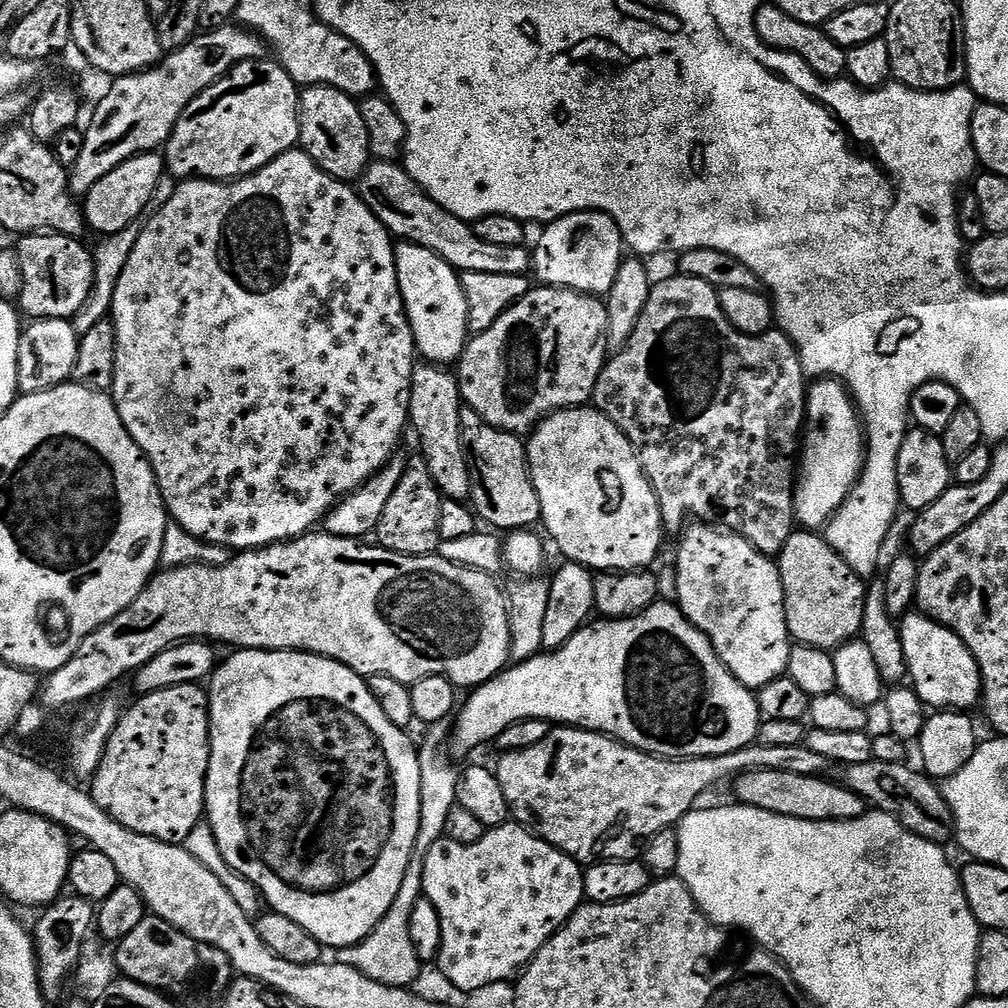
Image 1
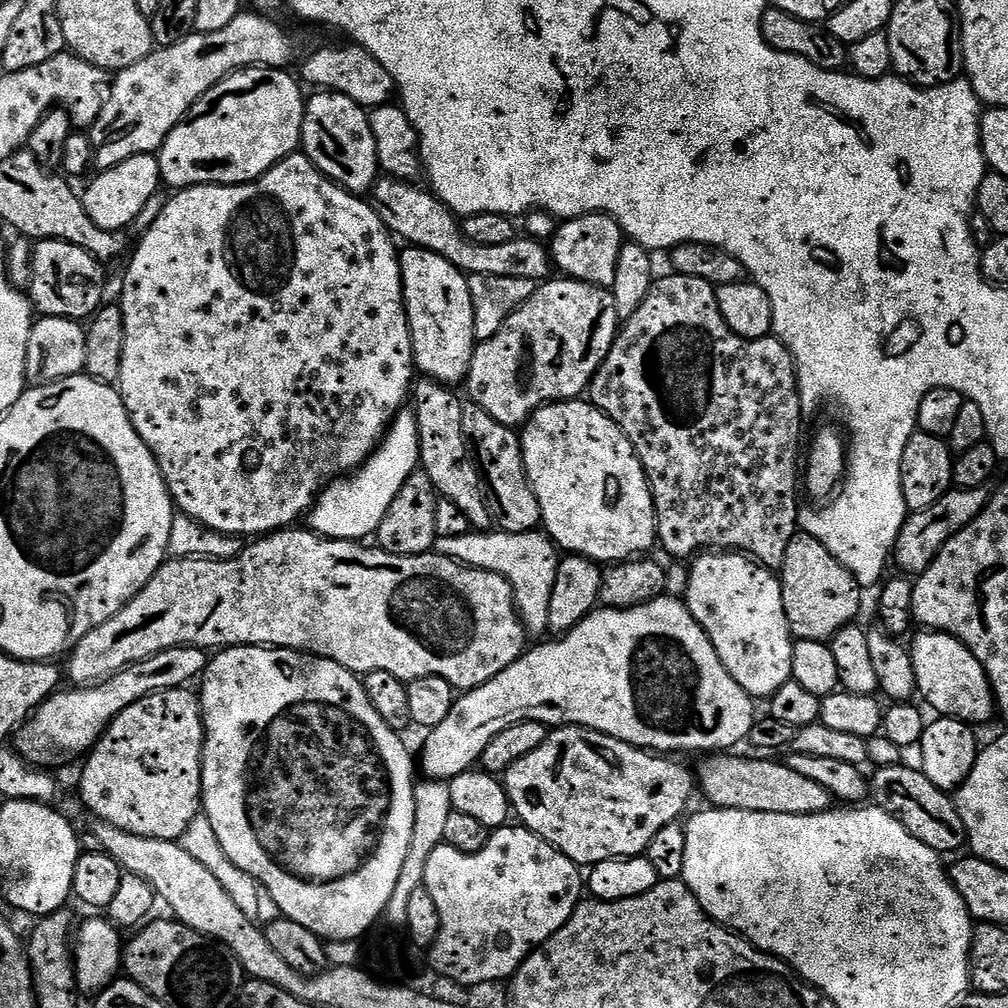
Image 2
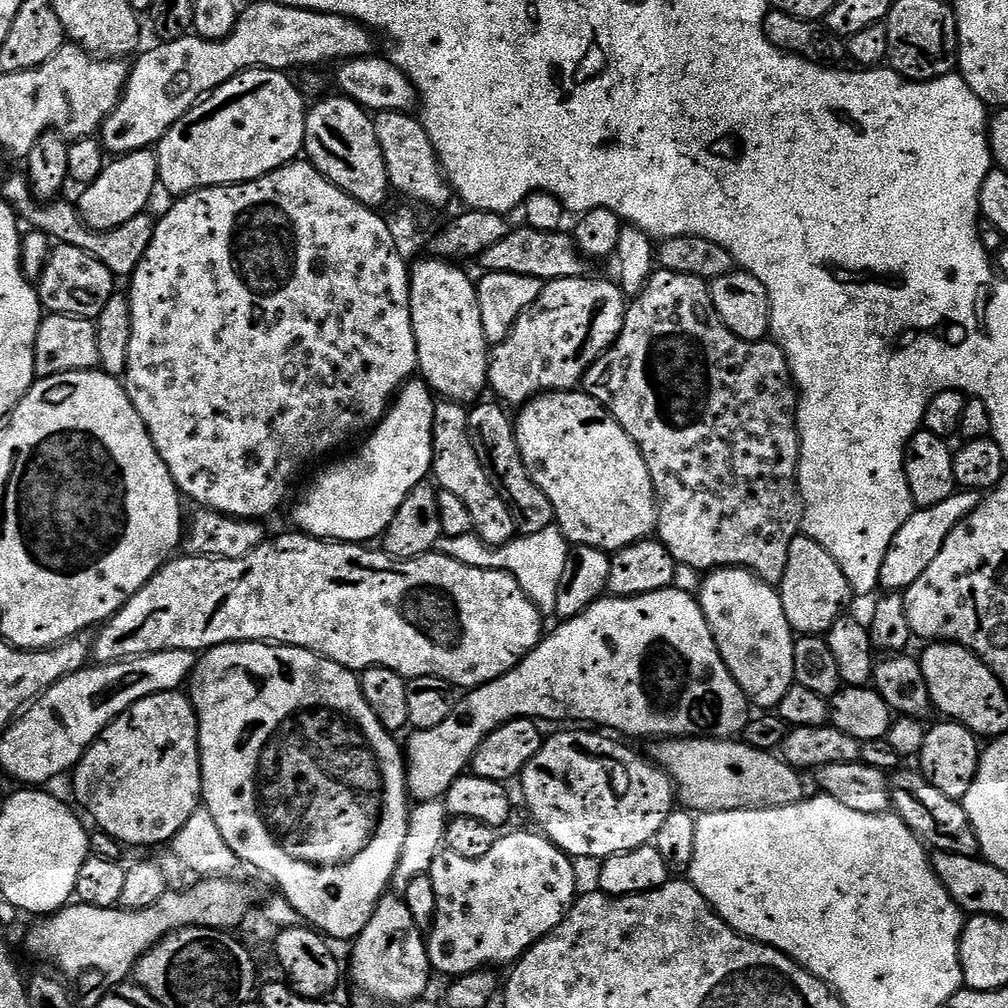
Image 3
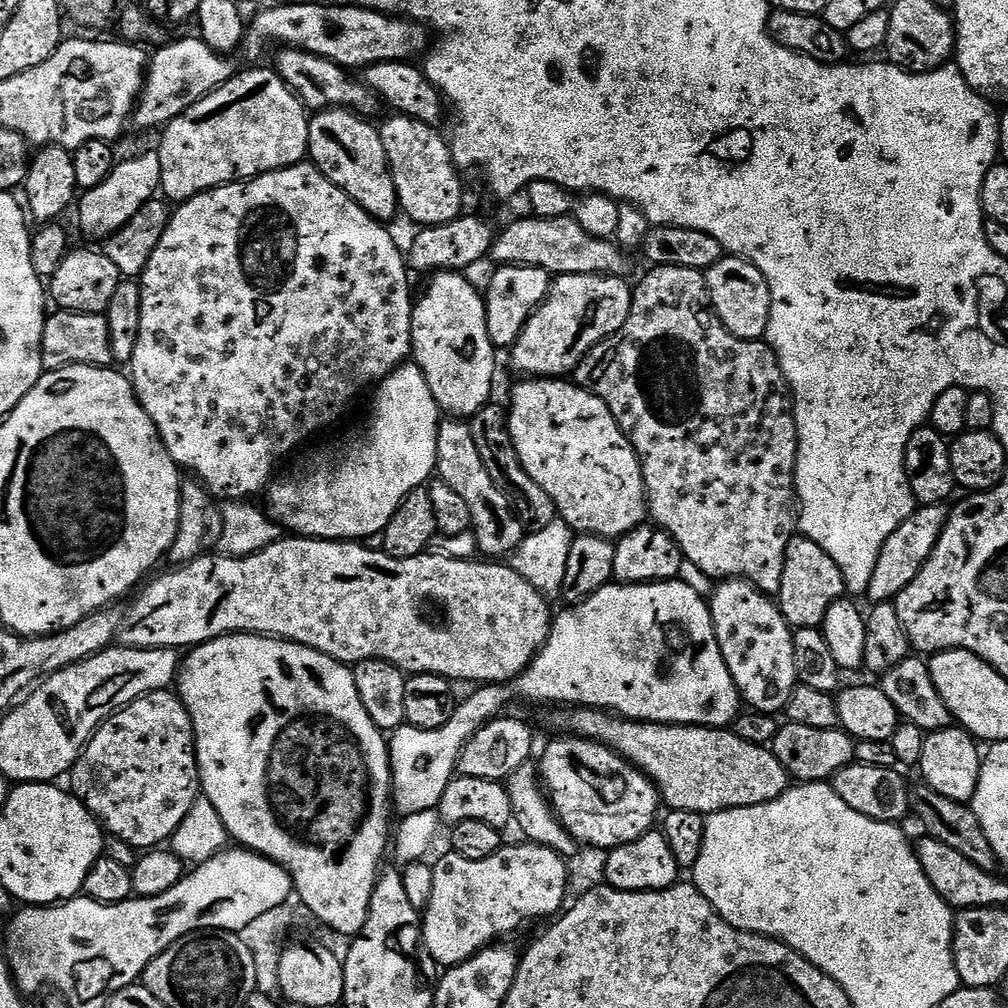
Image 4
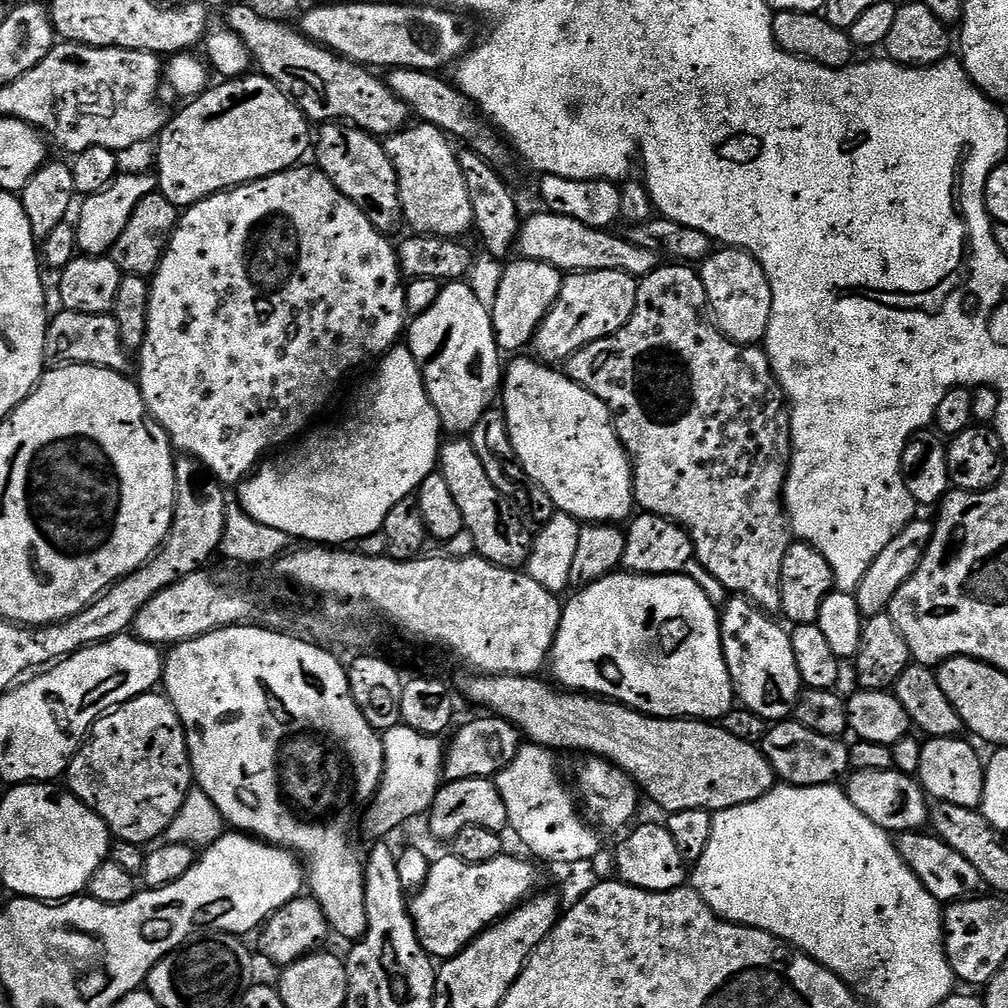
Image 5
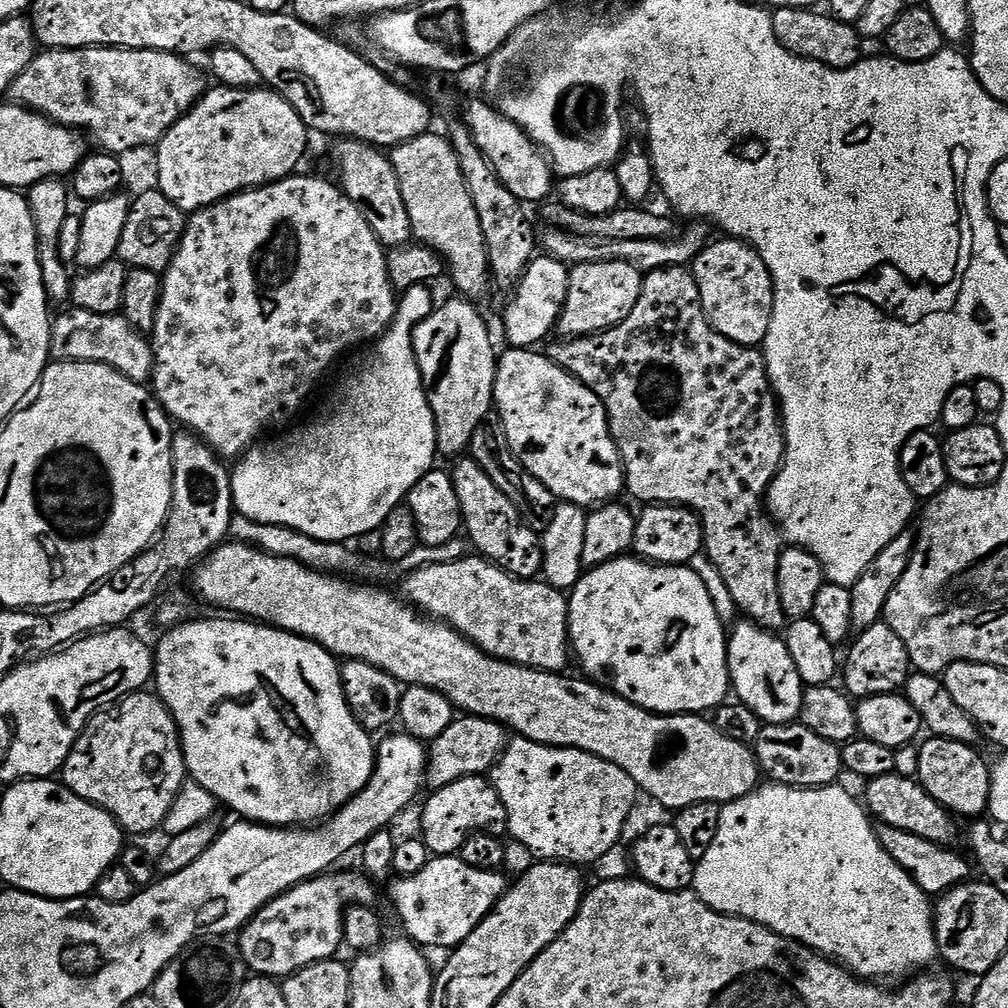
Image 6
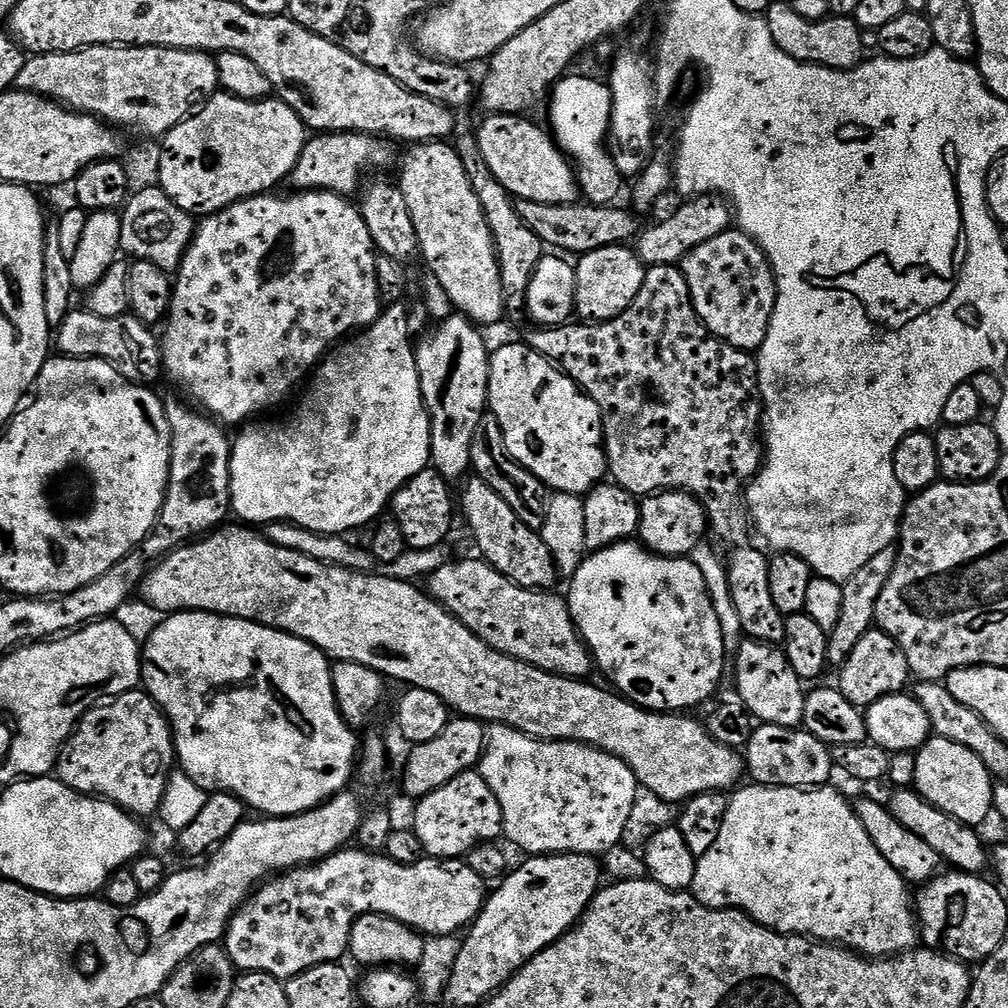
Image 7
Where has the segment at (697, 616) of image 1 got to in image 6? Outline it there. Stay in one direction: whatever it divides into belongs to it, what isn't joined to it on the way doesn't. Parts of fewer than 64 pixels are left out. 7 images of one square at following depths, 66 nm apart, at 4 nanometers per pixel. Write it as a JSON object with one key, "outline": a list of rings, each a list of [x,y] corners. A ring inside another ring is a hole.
{"outline":[[[752,620],[731,625],[728,637],[728,678],[739,703],[750,706],[765,724],[791,724],[800,715],[805,685],[790,658],[786,642],[777,633],[767,632]]]}

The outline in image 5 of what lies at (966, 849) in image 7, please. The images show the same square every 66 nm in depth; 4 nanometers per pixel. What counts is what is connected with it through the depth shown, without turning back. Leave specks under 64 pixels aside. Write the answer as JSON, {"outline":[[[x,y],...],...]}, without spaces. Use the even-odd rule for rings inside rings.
{"outline":[[[895,768],[853,771],[847,780],[846,791],[850,802],[854,802],[858,811],[866,814],[866,818],[870,818],[870,822],[874,822],[874,826],[878,826],[884,832],[911,832],[923,829],[928,824],[929,797],[919,783],[904,772],[898,772]]]}

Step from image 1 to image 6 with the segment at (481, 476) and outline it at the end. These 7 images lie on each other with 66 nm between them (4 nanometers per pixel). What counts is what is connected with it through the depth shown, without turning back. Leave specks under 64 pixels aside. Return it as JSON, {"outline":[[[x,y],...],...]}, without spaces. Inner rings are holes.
{"outline":[[[489,414],[478,426],[478,430],[474,430],[470,456],[478,462],[478,466],[482,466],[482,470],[486,470],[490,482],[494,482],[494,486],[498,486],[498,490],[502,490],[502,494],[506,494],[506,498],[514,502],[514,510],[518,510],[523,523],[541,534],[548,529],[554,507],[552,492],[546,490],[546,486],[542,486],[542,482],[538,482],[538,478],[531,476],[518,462],[518,458],[510,450],[510,442],[499,416]]]}

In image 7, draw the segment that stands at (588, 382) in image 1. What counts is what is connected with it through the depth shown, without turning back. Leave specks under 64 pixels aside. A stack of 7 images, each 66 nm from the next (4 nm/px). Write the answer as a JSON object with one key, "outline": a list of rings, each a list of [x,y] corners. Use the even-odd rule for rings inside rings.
{"outline":[[[615,244],[602,250],[590,250],[579,257],[574,264],[576,270],[575,315],[584,322],[599,322],[618,318],[638,298],[638,290],[642,290],[642,282],[646,265],[631,247]]]}

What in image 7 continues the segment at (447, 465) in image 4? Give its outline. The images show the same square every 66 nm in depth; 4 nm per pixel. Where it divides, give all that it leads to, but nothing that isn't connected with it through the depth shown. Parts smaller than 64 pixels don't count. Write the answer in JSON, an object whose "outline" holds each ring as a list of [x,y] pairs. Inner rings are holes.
{"outline":[[[472,478],[464,486],[464,493],[461,496],[459,493],[458,496],[458,508],[459,511],[460,508],[464,511],[464,520],[468,523],[473,538],[476,539],[476,548],[481,552],[477,553],[484,563],[523,588],[555,589],[556,580],[558,581],[556,563],[539,531],[526,526],[526,522],[522,522],[518,514],[510,510],[510,505],[504,499],[498,498],[498,494],[490,490],[490,486],[486,486],[486,482]]]}

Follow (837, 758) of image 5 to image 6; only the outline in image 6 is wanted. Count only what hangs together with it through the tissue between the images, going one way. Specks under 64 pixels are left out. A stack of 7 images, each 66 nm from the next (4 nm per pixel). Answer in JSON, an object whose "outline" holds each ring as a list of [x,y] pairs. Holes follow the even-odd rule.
{"outline":[[[769,724],[761,727],[754,751],[761,773],[771,783],[786,784],[789,788],[826,788],[837,783],[842,776],[844,763],[840,757],[841,745],[818,738],[814,730],[804,724]]]}

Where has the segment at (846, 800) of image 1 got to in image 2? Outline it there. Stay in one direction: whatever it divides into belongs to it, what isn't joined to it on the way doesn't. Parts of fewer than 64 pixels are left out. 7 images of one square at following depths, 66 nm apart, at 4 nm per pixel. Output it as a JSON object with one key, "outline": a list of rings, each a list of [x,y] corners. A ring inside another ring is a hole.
{"outline":[[[708,754],[703,757],[698,772],[698,784],[704,787],[704,796],[712,808],[737,808],[743,812],[761,812],[762,814],[818,814],[827,812],[833,807],[834,797],[825,788],[818,786],[814,778],[802,778],[802,774],[790,770],[787,762],[776,761],[776,758],[756,756],[732,756],[736,754]]]}

